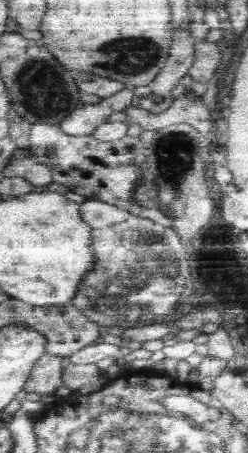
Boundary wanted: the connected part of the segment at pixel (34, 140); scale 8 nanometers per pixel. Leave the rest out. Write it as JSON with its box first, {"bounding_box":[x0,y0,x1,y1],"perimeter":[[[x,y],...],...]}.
{"bounding_box":[30,123,145,212],"perimeter":[[[34,123],[30,131],[31,156],[51,170],[52,182],[65,185],[69,191],[79,193],[87,199],[95,198],[121,209],[136,212],[131,191],[137,181],[139,167],[145,167],[144,143],[134,131],[111,141],[97,141],[89,134],[67,134],[61,123]]]}

